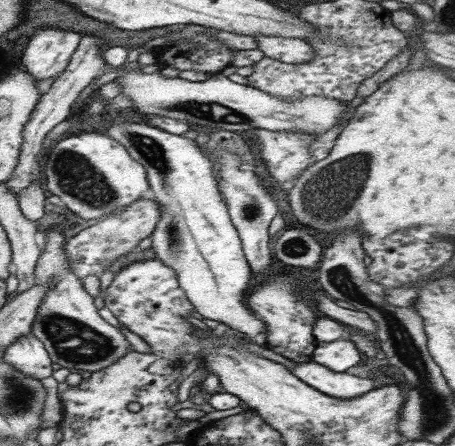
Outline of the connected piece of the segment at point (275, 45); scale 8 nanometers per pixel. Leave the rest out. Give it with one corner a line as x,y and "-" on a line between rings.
255,36
256,47
265,56
287,63
301,65
312,56
312,47
299,38
282,38
281,36

